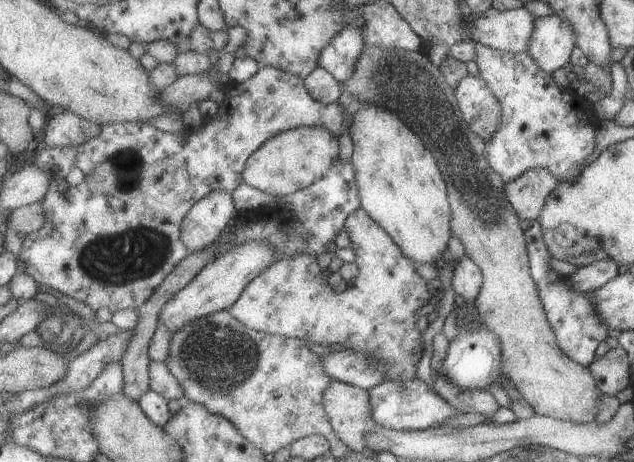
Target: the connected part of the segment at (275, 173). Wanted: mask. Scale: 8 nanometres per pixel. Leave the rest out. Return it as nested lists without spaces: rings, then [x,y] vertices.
[[[299,127],[279,133],[249,160],[245,179],[249,185],[273,194],[278,199],[311,187],[330,172],[339,157],[339,137],[325,127]]]

